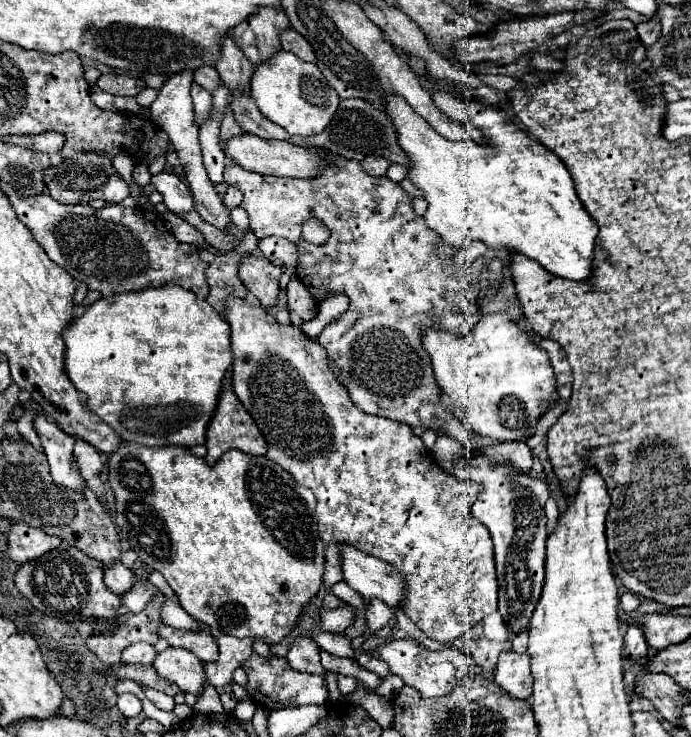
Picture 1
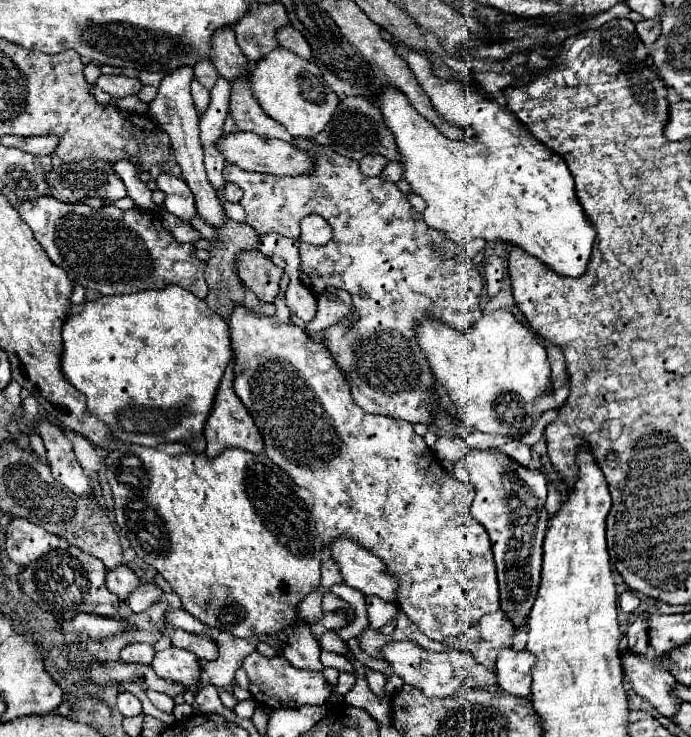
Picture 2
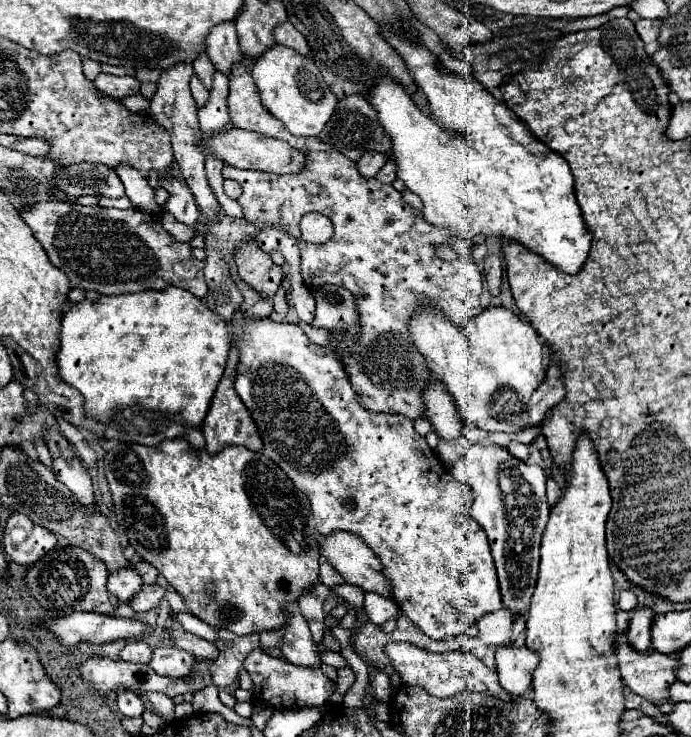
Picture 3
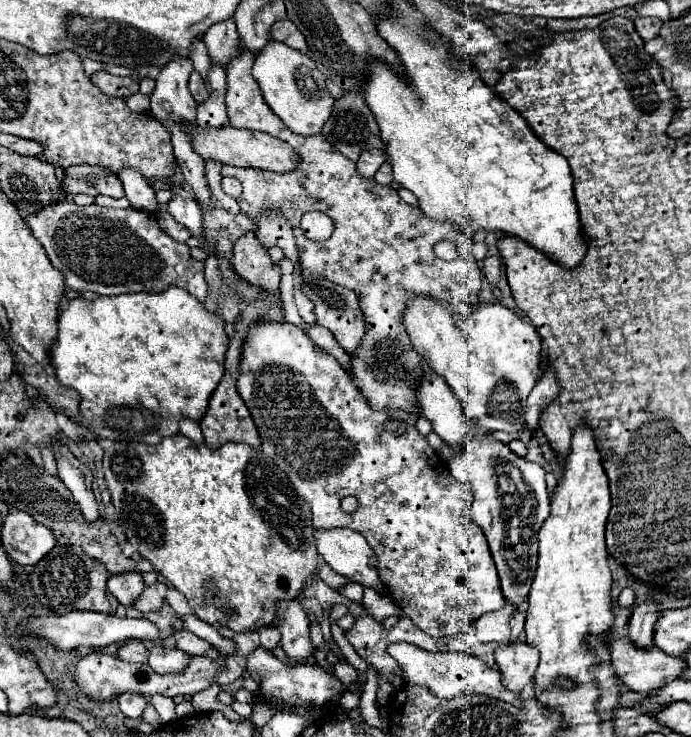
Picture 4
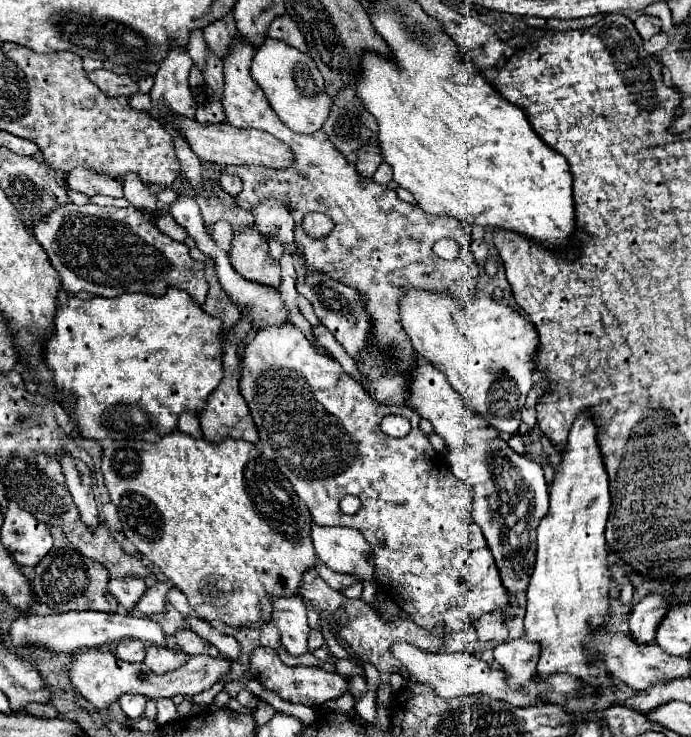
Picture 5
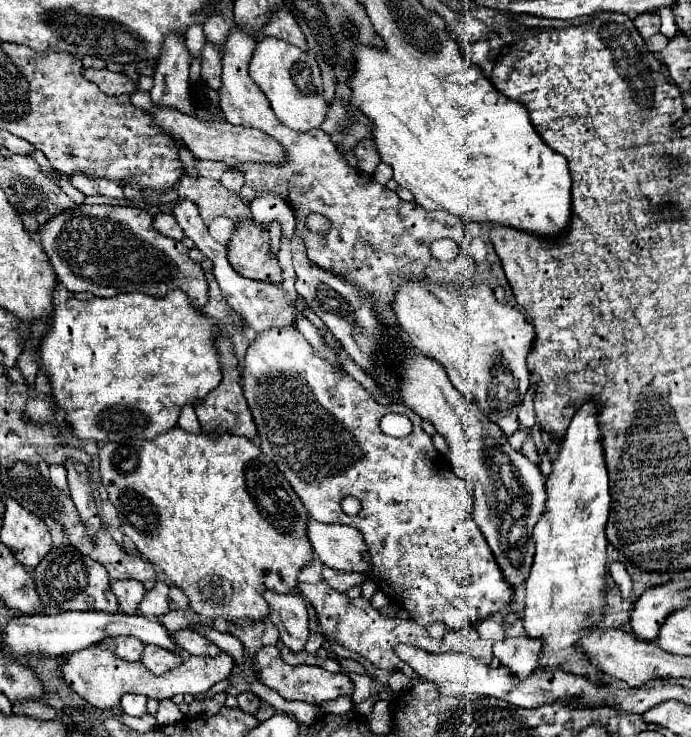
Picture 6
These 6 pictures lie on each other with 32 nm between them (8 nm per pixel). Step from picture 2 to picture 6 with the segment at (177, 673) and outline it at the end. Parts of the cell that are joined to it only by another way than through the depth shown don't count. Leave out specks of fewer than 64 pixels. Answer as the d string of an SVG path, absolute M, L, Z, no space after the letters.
M146 646L142 654L142 664L146 664L146 668L154 674L164 674L172 668L178 668L182 662L184 662L182 654L174 654L158 646Z

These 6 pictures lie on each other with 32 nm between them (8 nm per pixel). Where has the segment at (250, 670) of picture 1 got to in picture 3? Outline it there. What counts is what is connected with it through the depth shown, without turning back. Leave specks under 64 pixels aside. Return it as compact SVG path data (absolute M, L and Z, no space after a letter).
M260 648L250 652L244 660L244 668L254 682L254 696L272 706L272 708L304 708L304 706L322 706L334 694L336 684L328 680L320 668L298 668L284 658L272 658L264 654Z

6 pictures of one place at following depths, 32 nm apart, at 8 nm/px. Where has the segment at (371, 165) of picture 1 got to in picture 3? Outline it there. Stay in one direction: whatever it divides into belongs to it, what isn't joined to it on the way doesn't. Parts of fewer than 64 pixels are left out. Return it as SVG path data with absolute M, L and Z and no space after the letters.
M366 152L362 158L360 158L360 162L358 162L358 170L362 172L362 176L376 176L378 174L378 170L384 166L388 162L388 158L386 156L382 156L380 152Z

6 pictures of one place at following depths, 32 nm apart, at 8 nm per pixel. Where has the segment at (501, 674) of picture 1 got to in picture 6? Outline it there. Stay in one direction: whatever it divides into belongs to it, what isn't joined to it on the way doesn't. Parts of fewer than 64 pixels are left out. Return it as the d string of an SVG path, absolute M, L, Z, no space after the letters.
M526 636L518 638L506 638L498 644L494 644L494 658L510 670L518 680L528 678L534 668L538 666L542 644L538 640L530 640Z

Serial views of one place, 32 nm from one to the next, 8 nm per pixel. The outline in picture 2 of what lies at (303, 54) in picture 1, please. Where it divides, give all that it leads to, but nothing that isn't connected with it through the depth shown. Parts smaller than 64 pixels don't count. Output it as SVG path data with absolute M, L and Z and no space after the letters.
M290 24L286 28L282 28L282 32L278 32L278 42L284 48L290 48L292 52L296 52L300 58L304 60L312 60L312 52L308 42L304 40L304 36L300 32L296 32Z

